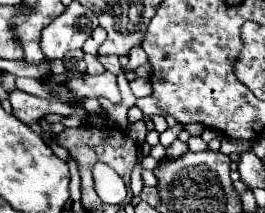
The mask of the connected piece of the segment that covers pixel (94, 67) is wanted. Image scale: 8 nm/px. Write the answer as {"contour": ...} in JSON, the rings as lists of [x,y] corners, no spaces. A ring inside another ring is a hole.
{"contour":[[[85,53],[85,63],[87,63],[87,73],[89,75],[99,75],[105,71],[105,67],[97,61],[97,55],[91,55],[91,53]]]}

